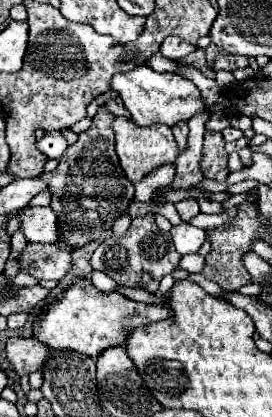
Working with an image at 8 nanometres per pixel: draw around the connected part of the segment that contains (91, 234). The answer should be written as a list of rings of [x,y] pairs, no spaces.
[[[100,105],[92,125],[64,151],[58,167],[50,175],[40,175],[48,181],[48,191],[52,193],[50,207],[58,215],[62,241],[72,247],[84,247],[90,241],[96,241],[122,213],[126,213],[134,199],[134,185],[124,177],[124,173],[120,173],[120,169],[114,169],[118,167],[118,157],[114,151],[112,121],[114,115]]]

